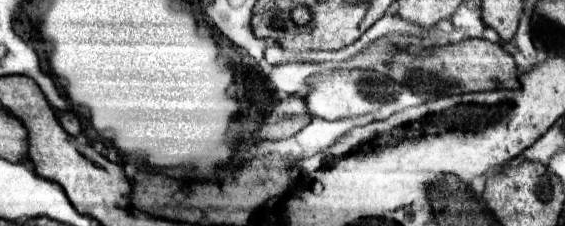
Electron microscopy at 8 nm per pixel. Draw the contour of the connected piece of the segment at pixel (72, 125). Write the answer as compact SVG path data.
M71 110L65 112L65 114L61 114L61 116L59 116L59 122L61 122L61 126L63 126L71 136L79 136L79 134L81 134L81 124L79 124L77 116L75 116Z

